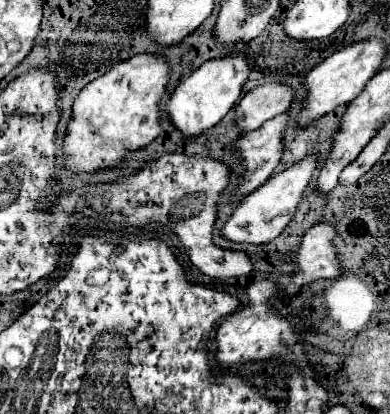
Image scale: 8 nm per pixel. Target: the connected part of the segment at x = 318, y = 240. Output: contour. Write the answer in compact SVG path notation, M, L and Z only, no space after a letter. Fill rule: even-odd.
M318 223L308 229L298 249L298 271L292 283L286 287L286 295L294 295L302 285L316 279L336 279L342 275L334 239L338 237L336 227L328 223Z

